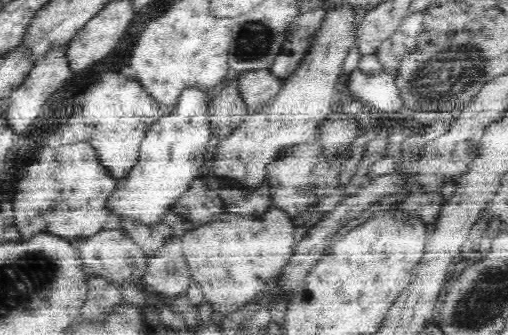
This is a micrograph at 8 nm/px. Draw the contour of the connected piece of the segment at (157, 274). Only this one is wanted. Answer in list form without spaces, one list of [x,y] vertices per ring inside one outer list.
[[[172,238],[156,255],[150,256],[148,272],[142,278],[143,290],[173,298],[187,294],[193,279],[189,269],[181,239]]]

